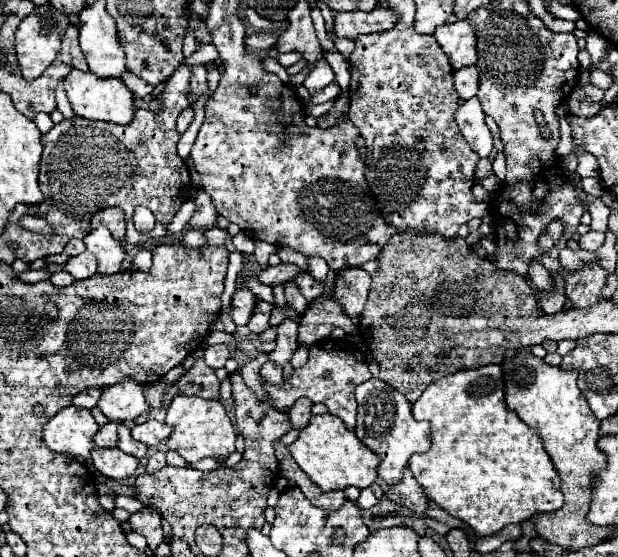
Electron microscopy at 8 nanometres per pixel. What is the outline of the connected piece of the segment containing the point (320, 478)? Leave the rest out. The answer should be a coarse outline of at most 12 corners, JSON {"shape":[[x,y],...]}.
{"shape":[[332,414],[288,450],[324,492],[380,480],[378,454]]}

